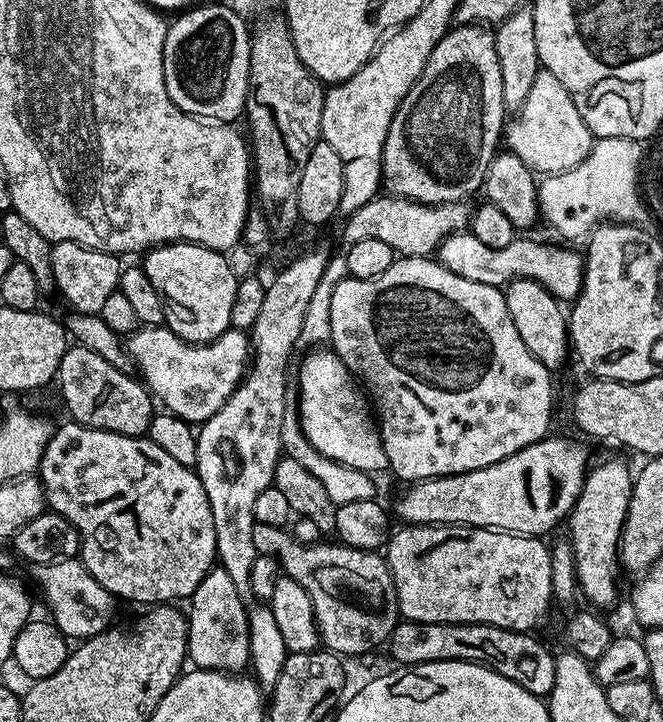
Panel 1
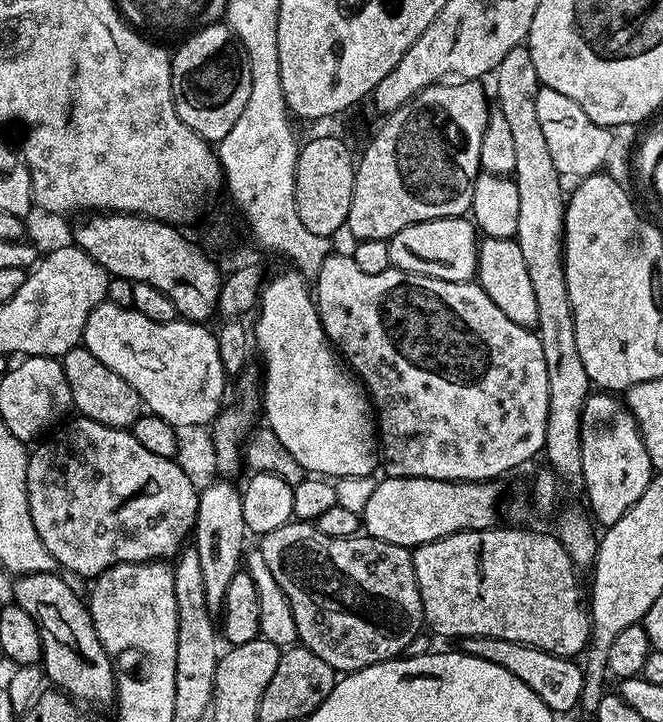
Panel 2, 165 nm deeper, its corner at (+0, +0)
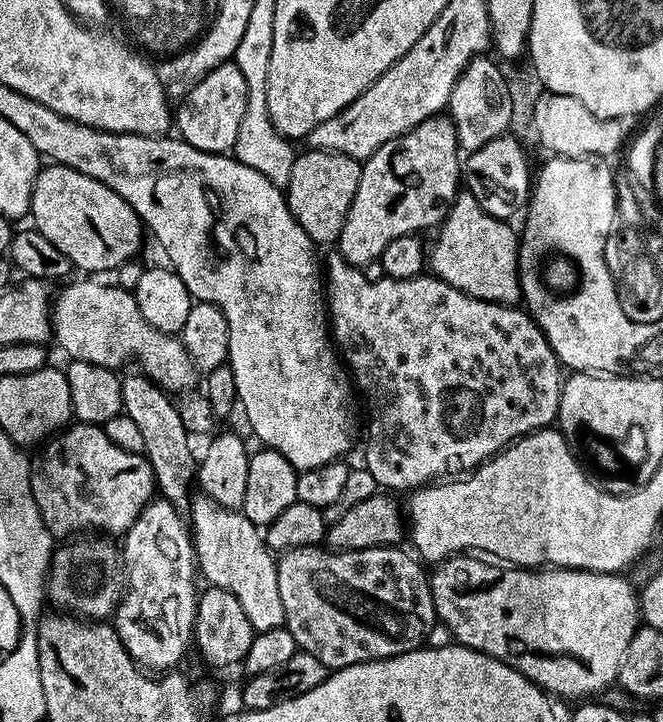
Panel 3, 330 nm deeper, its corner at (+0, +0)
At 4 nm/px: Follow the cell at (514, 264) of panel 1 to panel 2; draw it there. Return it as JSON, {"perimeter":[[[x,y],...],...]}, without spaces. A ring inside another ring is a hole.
{"perimeter":[[[467,215],[414,222],[398,230],[387,242],[392,267],[403,272],[459,284],[467,284],[475,277],[478,232]]]}

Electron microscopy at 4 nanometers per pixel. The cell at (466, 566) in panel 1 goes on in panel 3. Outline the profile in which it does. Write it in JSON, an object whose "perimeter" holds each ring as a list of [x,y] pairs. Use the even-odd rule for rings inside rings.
{"perimeter":[[[457,554],[435,565],[430,576],[430,583],[436,607],[436,619],[452,631],[452,639],[455,643],[465,648],[472,648],[475,652],[493,656],[494,659],[500,660],[506,666],[513,668],[514,671],[521,672],[537,688],[553,697],[565,696],[568,700],[577,699],[576,701],[579,701],[581,698],[595,697],[592,696],[595,692],[607,693],[617,683],[622,658],[626,654],[626,646],[630,646],[630,638],[634,638],[636,629],[641,623],[638,592],[635,587],[632,589],[632,584],[626,577],[627,575],[614,572],[587,572],[581,568],[554,568],[551,566],[545,566],[539,570],[518,568],[505,566],[503,563],[493,562],[491,559],[481,558],[476,554]]]}

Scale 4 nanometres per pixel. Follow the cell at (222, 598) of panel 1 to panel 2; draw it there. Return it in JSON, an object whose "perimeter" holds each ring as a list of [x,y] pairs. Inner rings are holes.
{"perimeter":[[[220,478],[200,492],[196,527],[194,529],[194,547],[198,550],[198,559],[202,565],[202,583],[206,590],[206,606],[213,614],[224,607],[226,590],[230,587],[230,578],[242,568],[242,553],[246,529],[242,518],[241,489],[227,484]]]}

